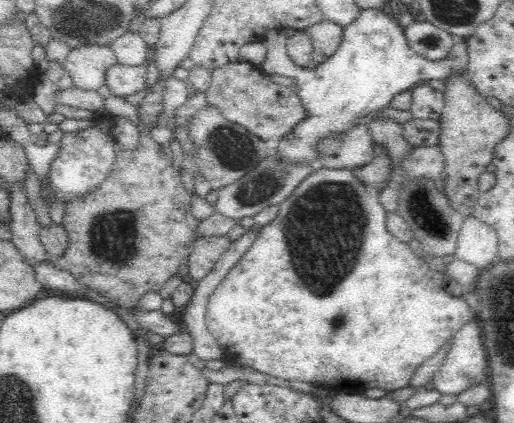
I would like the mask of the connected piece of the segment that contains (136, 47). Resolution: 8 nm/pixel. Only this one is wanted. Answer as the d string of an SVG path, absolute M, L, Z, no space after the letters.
M126 33L124 37L116 39L114 45L110 45L116 53L116 59L120 65L126 67L140 67L146 65L146 61L152 55L152 49L146 45L146 41L140 37L140 33Z

